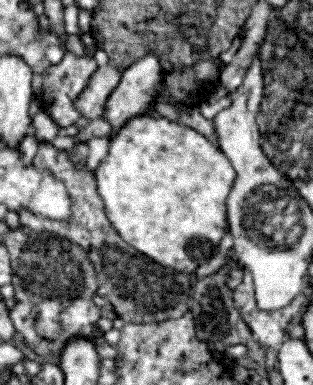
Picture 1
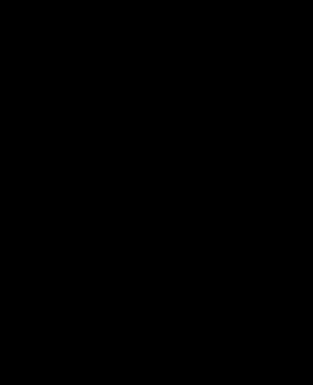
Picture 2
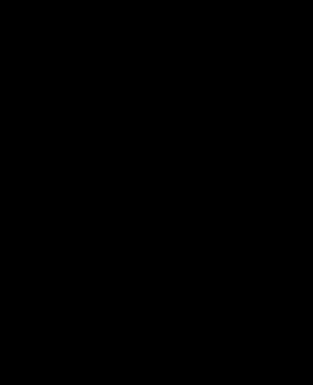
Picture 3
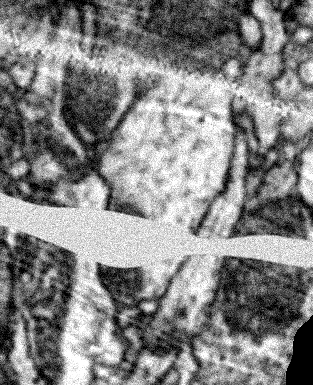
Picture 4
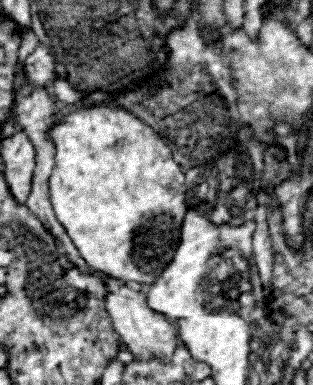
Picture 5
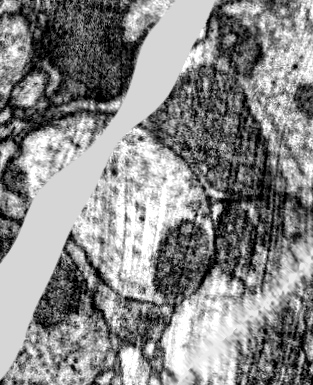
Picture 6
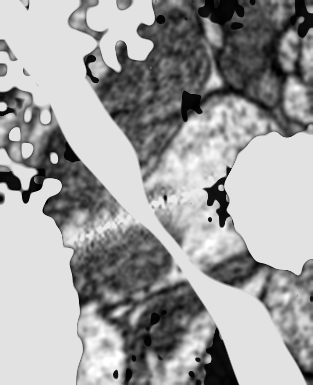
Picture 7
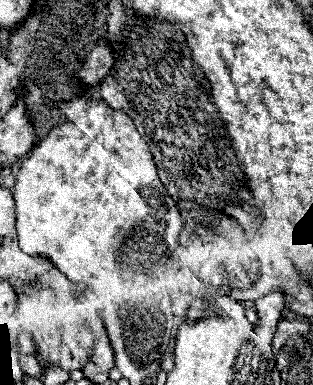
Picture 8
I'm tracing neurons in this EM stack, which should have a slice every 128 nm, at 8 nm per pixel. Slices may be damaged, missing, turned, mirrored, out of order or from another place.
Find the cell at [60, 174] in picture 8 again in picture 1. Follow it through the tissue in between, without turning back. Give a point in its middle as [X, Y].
[165, 188]

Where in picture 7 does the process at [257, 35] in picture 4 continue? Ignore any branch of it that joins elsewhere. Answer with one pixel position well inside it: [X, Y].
[297, 102]

